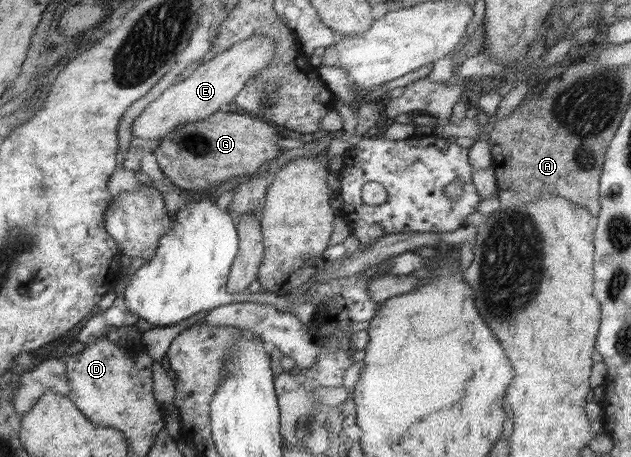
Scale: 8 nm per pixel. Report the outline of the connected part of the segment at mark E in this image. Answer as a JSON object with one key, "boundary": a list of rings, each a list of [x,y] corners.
{"boundary":[[[251,35],[203,62],[183,82],[171,85],[143,110],[133,123],[132,135],[142,140],[160,140],[177,126],[197,122],[212,116],[223,105],[234,103],[234,98],[275,56],[275,41],[269,35]]]}

